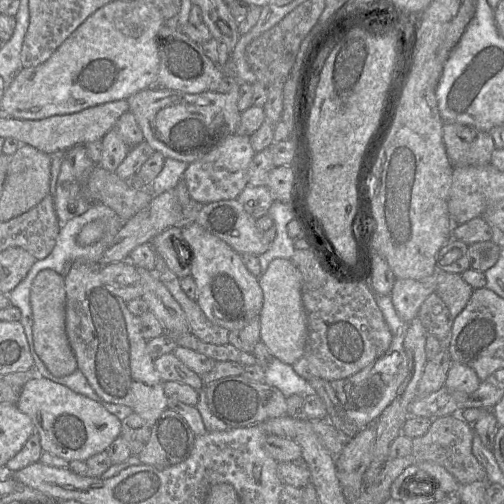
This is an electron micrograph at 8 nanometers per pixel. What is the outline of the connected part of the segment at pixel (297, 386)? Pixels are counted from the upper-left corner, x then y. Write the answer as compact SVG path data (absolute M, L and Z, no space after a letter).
M276 358L265 368L264 382L278 388L286 398L294 394L304 397L317 394L309 381L298 375L292 365Z

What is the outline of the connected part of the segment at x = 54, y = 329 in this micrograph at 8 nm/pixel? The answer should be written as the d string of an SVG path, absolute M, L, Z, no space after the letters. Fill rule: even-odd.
M51 269L41 270L31 285L30 304L33 344L37 355L54 376L62 377L73 373L78 366L65 327L66 291L63 275Z

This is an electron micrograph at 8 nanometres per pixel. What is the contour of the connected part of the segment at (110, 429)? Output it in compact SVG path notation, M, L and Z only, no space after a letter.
M36 375L24 385L16 406L31 418L43 451L68 462L86 461L105 451L121 434L121 420L99 403L42 376Z

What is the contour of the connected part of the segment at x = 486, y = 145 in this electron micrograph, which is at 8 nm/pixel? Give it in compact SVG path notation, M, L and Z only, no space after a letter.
M444 122L442 137L453 166L484 166L496 149L490 132L455 122Z

